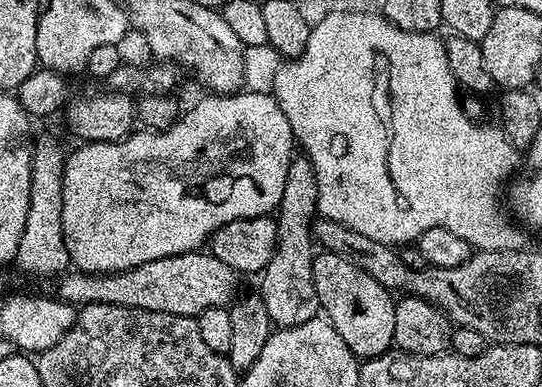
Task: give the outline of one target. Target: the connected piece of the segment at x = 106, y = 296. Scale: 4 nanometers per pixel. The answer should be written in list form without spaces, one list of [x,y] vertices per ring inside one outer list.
[[[207,250],[157,258],[153,262],[145,262],[145,266],[133,266],[124,272],[67,270],[58,280],[58,299],[67,304],[112,304],[137,310],[157,310],[161,314],[194,317],[199,316],[201,310],[227,308],[240,291],[240,277],[232,268],[225,266],[221,258],[212,256]]]

